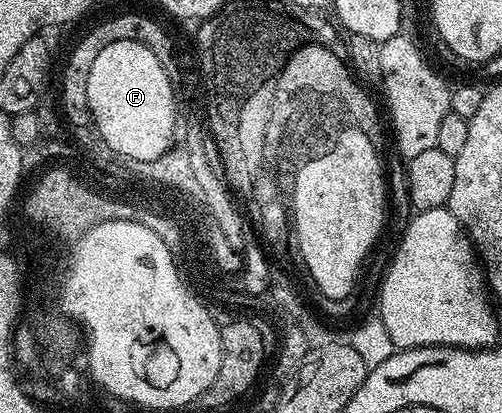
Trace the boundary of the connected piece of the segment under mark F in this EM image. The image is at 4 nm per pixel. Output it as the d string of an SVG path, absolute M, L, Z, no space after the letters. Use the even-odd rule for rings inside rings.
M117 41L107 45L91 65L87 78L88 114L93 115L96 134L115 153L149 161L166 150L175 138L173 126L178 104L173 101L170 73L162 56L139 41Z

